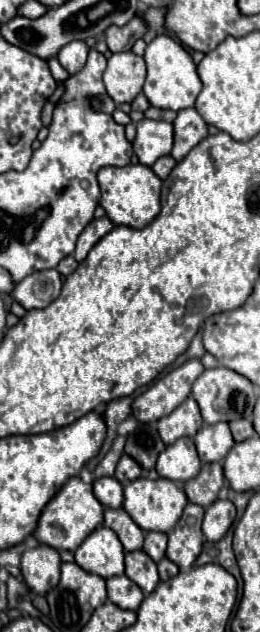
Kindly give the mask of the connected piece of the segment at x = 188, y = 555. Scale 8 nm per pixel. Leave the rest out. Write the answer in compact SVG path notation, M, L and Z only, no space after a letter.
M188 503L174 531L168 533L166 557L174 561L180 569L190 569L202 551L204 533L200 529L204 509L196 503Z

